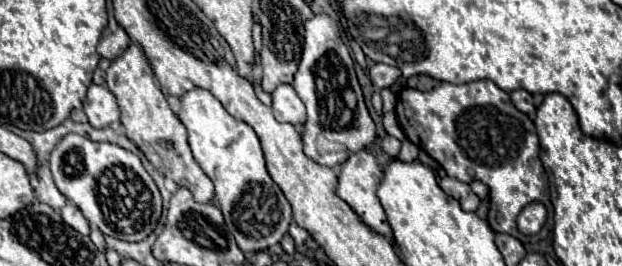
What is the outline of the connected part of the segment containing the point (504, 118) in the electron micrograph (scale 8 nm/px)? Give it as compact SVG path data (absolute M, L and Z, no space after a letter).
M478 80L462 86L446 82L446 88L436 86L428 92L404 88L398 94L396 116L406 138L418 148L426 150L448 176L462 182L482 180L490 188L492 210L488 214L488 222L494 232L506 232L524 244L534 244L546 238L552 228L550 220L536 236L524 236L516 226L518 214L528 204L542 202L548 212L552 204L548 194L548 178L540 162L540 144L534 122L512 104L508 92L490 80Z

